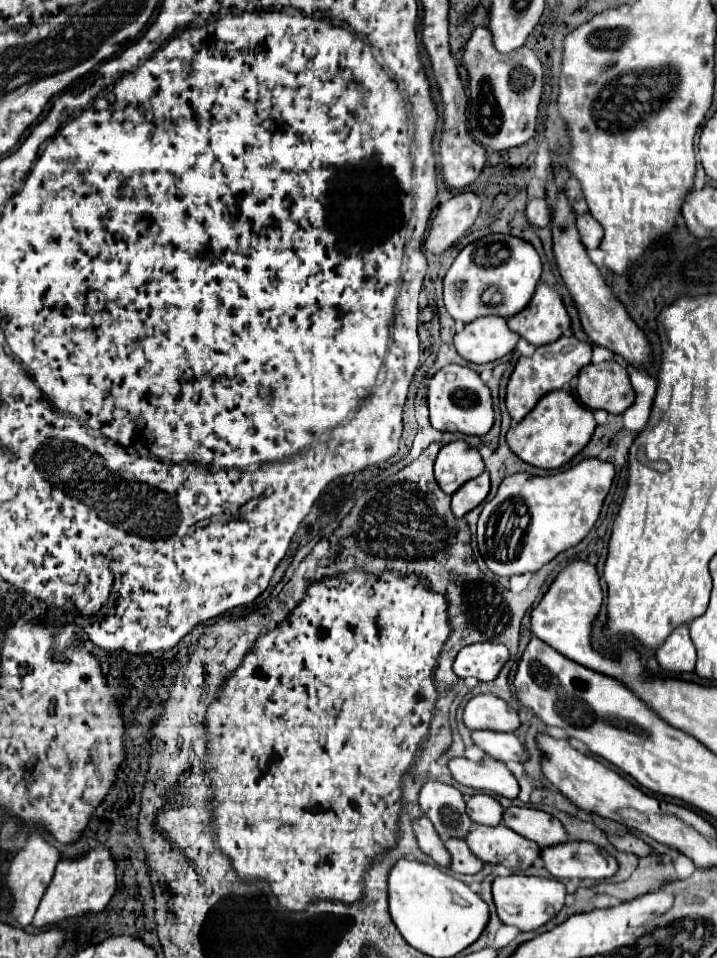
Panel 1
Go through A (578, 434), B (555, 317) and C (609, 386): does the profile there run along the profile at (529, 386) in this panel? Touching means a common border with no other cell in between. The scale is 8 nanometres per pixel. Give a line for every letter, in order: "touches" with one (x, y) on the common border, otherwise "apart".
A: touches (536, 404)
B: touches (550, 342)
C: touches (582, 368)

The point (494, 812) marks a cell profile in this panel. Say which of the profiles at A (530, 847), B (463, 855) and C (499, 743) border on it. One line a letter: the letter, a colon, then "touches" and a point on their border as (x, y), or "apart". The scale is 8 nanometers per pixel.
A: touches (488, 825)
B: apart
C: apart

